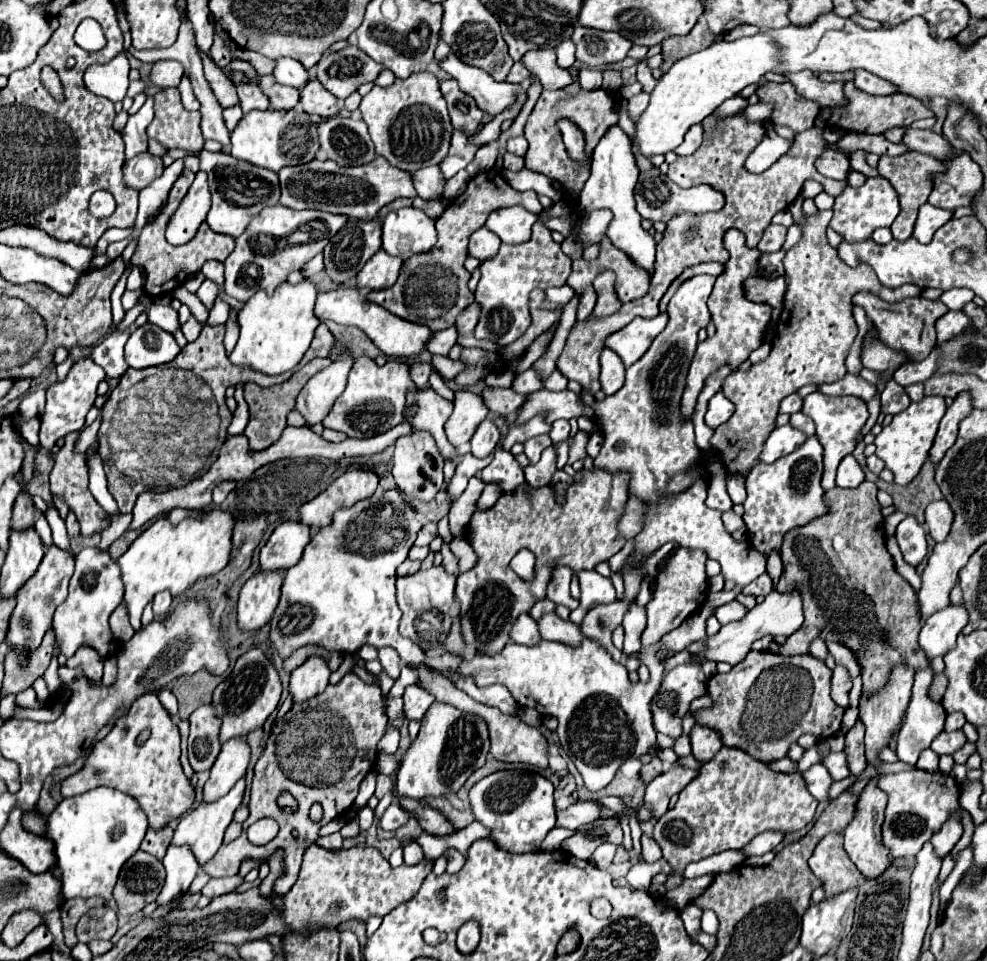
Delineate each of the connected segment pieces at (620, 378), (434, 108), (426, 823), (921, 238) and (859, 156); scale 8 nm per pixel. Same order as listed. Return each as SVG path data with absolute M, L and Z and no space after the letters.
M602 348L600 366L602 366L600 384L602 384L602 390L610 396L618 392L624 384L624 364L616 352L612 352L610 348Z
M416 72L416 74L408 76L408 80L396 80L392 86L386 86L386 88L374 86L362 98L358 110L362 114L362 120L368 124L372 142L376 146L376 154L384 156L392 166L414 172L416 168L426 168L426 166L440 164L440 160L444 160L444 156L448 154L454 126L452 126L448 110L446 110L446 100L440 92L440 82L430 72Z
M398 798L398 800L400 800L400 804L402 804L408 812L412 812L412 814L418 816L420 826L422 826L428 834L444 836L444 834L452 834L452 832L454 832L452 824L450 824L438 810L434 810L434 808L430 808L430 806L422 806L420 802L416 802L416 800L412 800L412 798Z
M924 204L920 208L920 214L918 214L918 220L916 220L916 226L914 226L914 238L922 244L928 244L932 240L934 232L940 226L944 226L950 218L952 218L952 212Z
M854 150L852 152L852 156L850 156L850 162L852 162L852 168L854 170L858 170L858 172L862 172L864 176L876 176L878 172L874 170L874 168L870 168L868 166L868 162L866 162L866 150Z

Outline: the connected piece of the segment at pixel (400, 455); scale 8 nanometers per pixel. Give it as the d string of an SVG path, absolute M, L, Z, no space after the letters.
M412 432L410 436L402 436L396 440L396 450L394 450L394 458L392 458L394 466L392 466L392 476L398 484L398 490L406 496L430 502L444 486L444 478L442 478L442 466L444 466L444 458L440 456L432 436L428 432Z

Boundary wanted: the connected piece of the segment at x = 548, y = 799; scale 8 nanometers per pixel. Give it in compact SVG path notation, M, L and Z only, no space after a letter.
M500 770L482 780L478 780L470 788L470 806L474 818L484 824L496 844L506 852L536 852L540 850L546 834L556 826L556 810L554 810L554 784L530 770Z

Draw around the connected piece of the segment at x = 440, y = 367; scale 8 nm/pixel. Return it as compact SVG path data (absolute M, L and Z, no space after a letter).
M433 355L431 364L438 370L444 380L454 378L466 367L460 360L451 360L440 355Z

